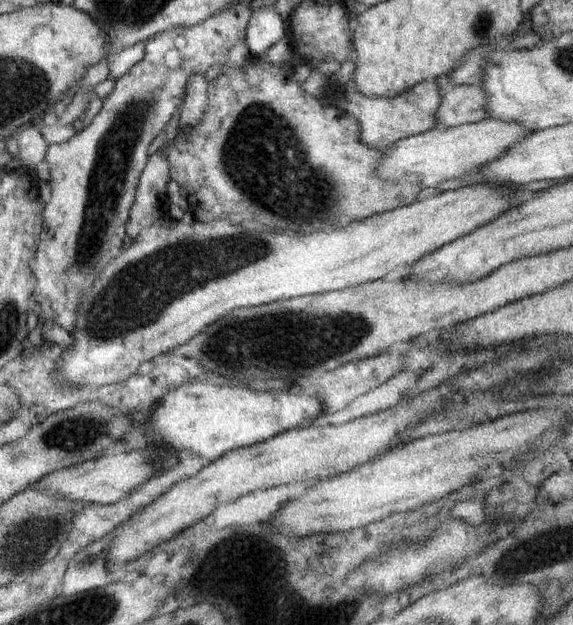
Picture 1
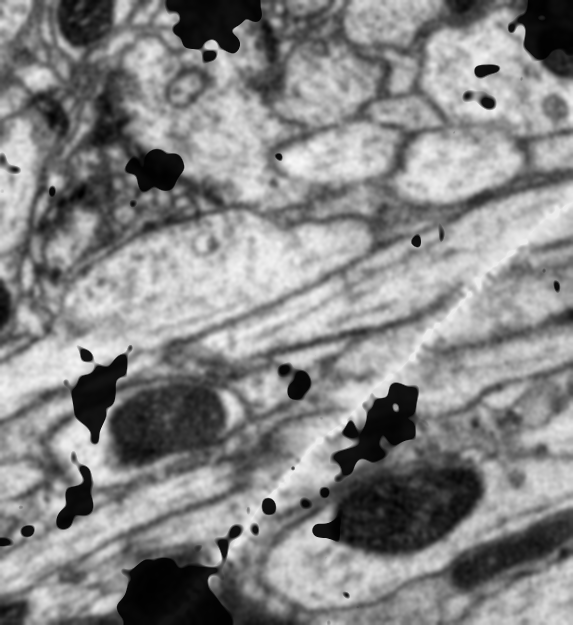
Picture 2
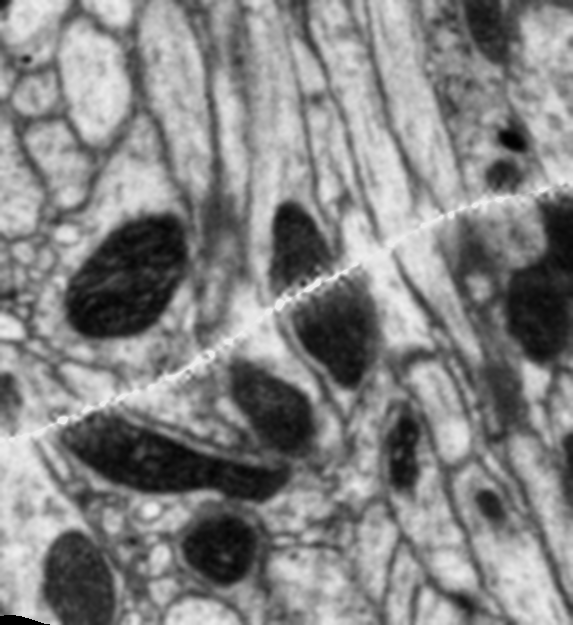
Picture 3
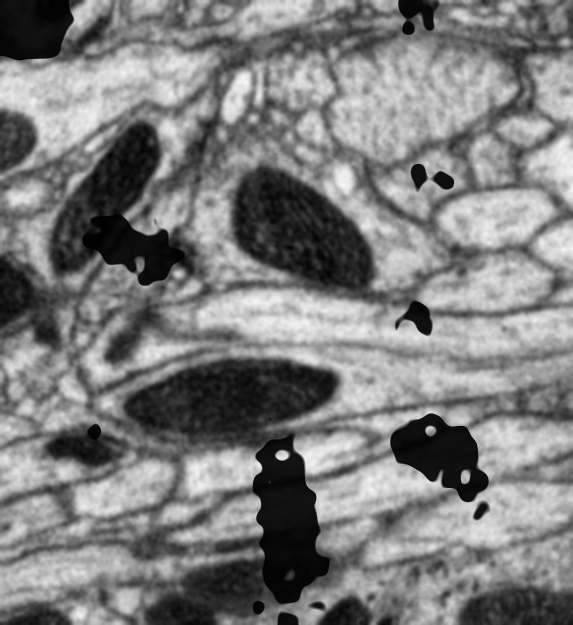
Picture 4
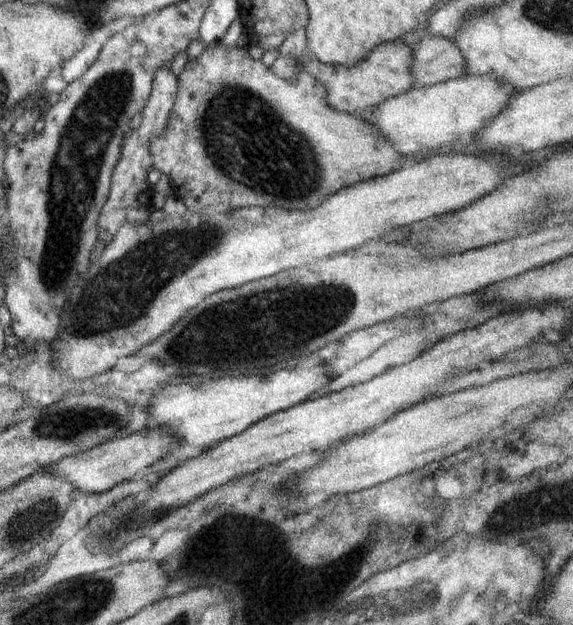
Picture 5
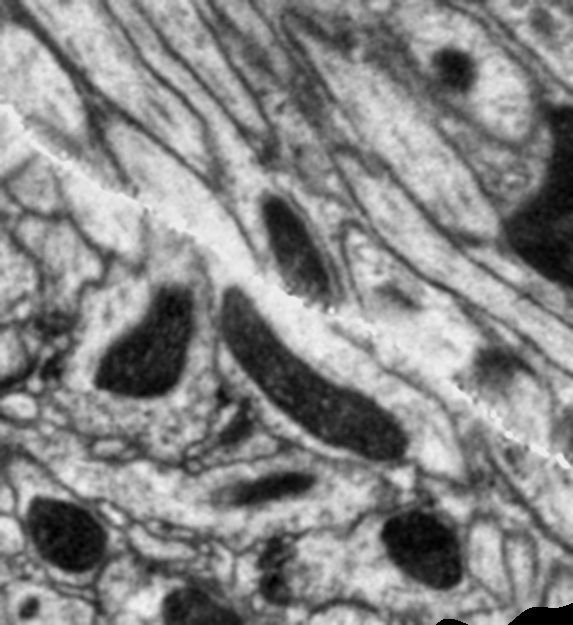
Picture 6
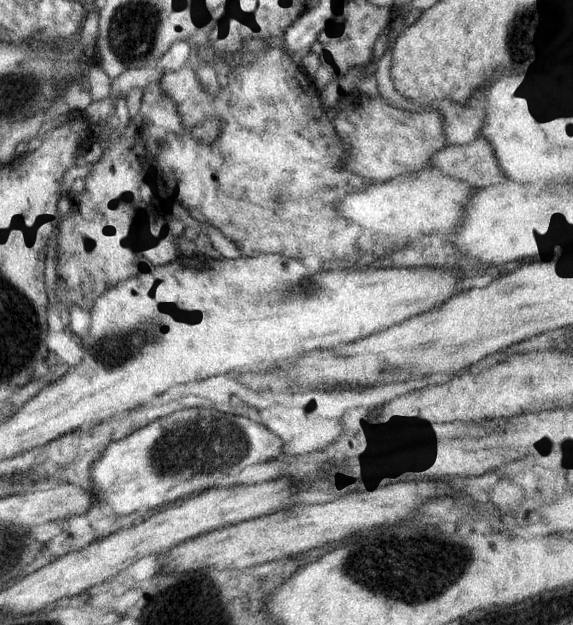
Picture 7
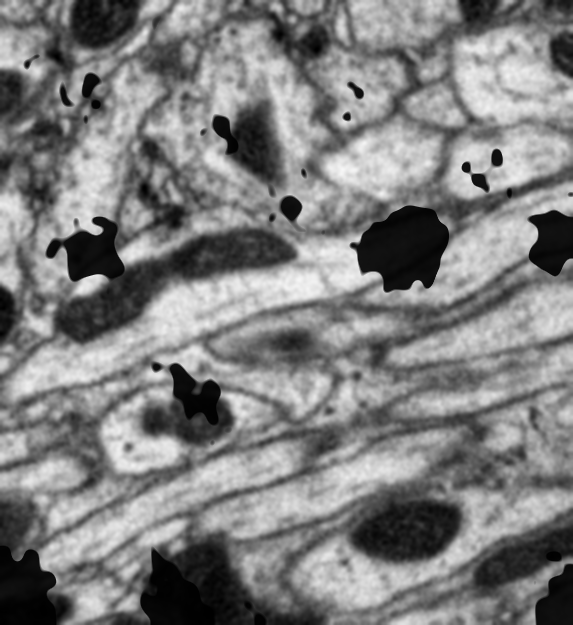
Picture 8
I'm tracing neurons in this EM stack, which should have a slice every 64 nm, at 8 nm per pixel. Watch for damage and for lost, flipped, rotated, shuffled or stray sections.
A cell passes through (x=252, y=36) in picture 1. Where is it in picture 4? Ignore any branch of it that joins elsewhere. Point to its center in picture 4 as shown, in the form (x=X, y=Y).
(x=232, y=108)

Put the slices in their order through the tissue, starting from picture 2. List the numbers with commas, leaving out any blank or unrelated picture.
2, 7, 8, 6, 1, 5, 3, 4

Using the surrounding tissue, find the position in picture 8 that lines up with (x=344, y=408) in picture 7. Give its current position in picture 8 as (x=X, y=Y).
(x=322, y=360)

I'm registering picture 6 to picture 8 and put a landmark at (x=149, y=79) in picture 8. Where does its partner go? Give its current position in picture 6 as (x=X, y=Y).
(x=128, y=486)

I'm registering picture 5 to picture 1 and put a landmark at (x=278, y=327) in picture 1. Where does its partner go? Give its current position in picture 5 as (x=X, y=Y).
(x=262, y=305)

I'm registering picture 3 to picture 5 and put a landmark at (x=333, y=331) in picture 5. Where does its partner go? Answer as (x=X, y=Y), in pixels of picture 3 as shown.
(x=311, y=219)

